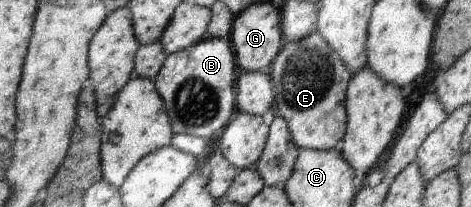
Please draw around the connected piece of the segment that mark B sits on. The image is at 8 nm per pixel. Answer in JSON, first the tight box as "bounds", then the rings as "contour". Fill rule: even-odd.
{"bounds":[154,37,236,161],"contour":[[[208,37],[198,44],[180,52],[168,55],[162,69],[154,80],[158,93],[165,101],[167,113],[173,122],[174,138],[172,146],[186,154],[192,154],[199,161],[208,152],[209,139],[223,132],[232,121],[232,114],[236,108],[236,54],[232,46],[222,38]]]}

